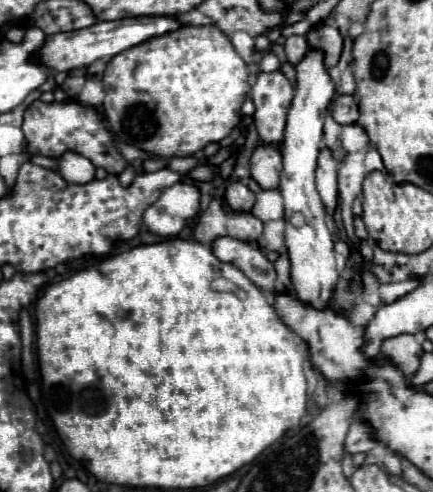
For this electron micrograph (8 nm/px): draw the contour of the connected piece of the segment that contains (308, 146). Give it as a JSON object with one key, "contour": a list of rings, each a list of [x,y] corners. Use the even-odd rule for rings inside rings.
{"contour":[[[307,51],[295,65],[295,97],[289,105],[285,141],[281,145],[283,171],[279,189],[285,201],[285,247],[291,257],[293,293],[317,309],[331,303],[333,287],[339,279],[333,241],[325,223],[327,211],[315,189],[315,167],[323,139],[323,121],[333,93],[335,85],[323,65],[321,51]]]}

